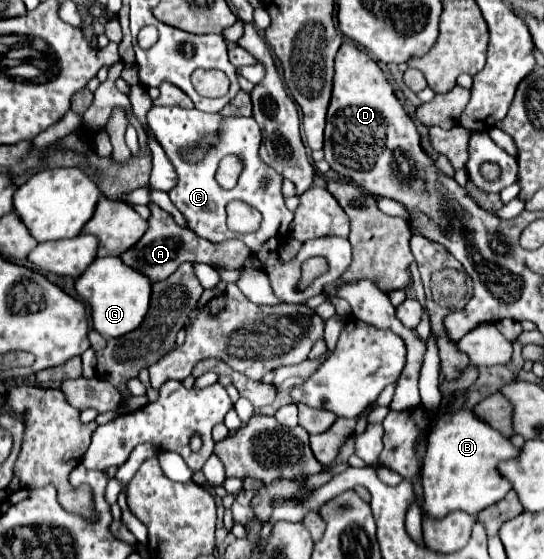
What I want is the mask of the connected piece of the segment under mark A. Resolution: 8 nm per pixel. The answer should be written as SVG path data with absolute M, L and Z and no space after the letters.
M148 203L148 209L150 209L150 219L148 219L146 233L142 235L142 239L134 247L130 247L126 253L122 253L120 259L128 267L138 269L138 273L146 273L146 277L150 277L152 283L168 279L186 261L190 261L190 263L208 263L208 265L216 263L216 265L222 265L226 269L238 269L238 267L244 265L246 257L250 255L248 247L240 239L230 239L230 241L214 245L206 239L200 239L190 229L184 229L184 227L176 225L172 215L168 211L164 211L162 207L158 207L154 203Z

